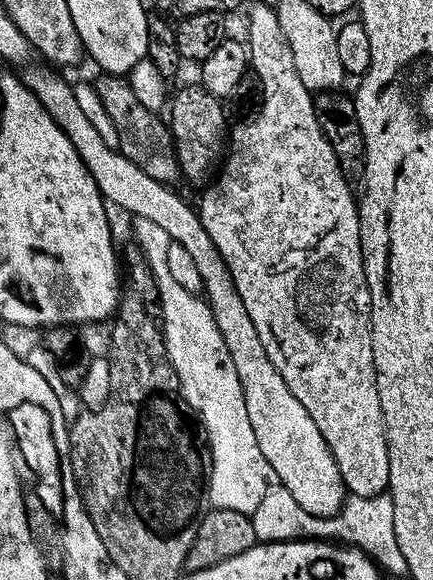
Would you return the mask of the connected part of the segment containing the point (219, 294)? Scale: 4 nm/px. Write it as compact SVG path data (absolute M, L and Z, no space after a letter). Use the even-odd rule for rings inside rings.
M63 118L58 124L75 146L76 153L87 166L102 197L112 207L115 205L135 218L148 218L162 227L166 237L170 241L176 240L174 243L187 252L195 263L202 280L206 303L212 310L212 317L215 318L219 332L223 334L223 340L239 376L240 386L243 387L251 430L255 431L259 450L275 470L278 483L287 489L307 514L316 517L336 516L347 498L347 489L339 474L338 464L330 454L330 448L323 442L318 426L312 421L303 404L288 389L283 376L267 357L263 342L260 341L255 324L235 288L230 271L227 270L218 247L207 234L198 211L173 192L172 187L143 174L143 170L126 156L105 146L101 135L91 122L82 118L74 119Z

